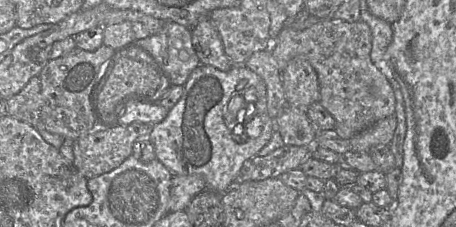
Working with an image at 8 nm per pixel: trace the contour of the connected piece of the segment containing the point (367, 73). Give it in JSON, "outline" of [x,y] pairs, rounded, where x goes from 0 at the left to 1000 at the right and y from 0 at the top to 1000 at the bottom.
{"outline":[[[706,84],[697,101],[651,132],[625,115],[601,176],[592,229],[618,317],[649,247],[667,247],[697,339],[702,454],[735,524],[746,612],[765,617],[825,537],[866,502],[868,432],[849,339],[816,273],[816,154],[794,88]]]}

